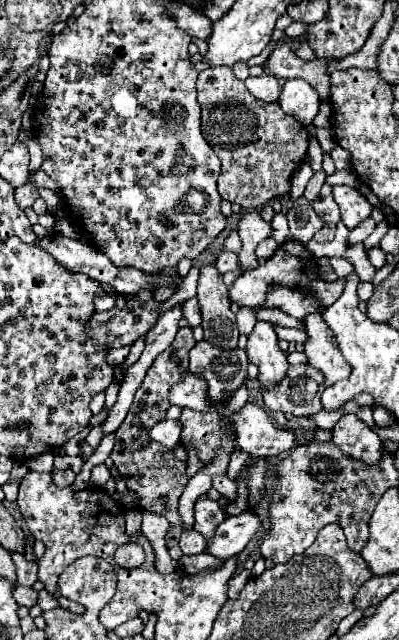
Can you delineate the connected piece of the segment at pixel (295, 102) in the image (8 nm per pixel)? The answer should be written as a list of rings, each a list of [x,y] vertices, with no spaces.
[[[287,80],[279,96],[279,106],[283,112],[293,116],[303,126],[309,126],[319,112],[317,92],[305,84],[305,80]]]

